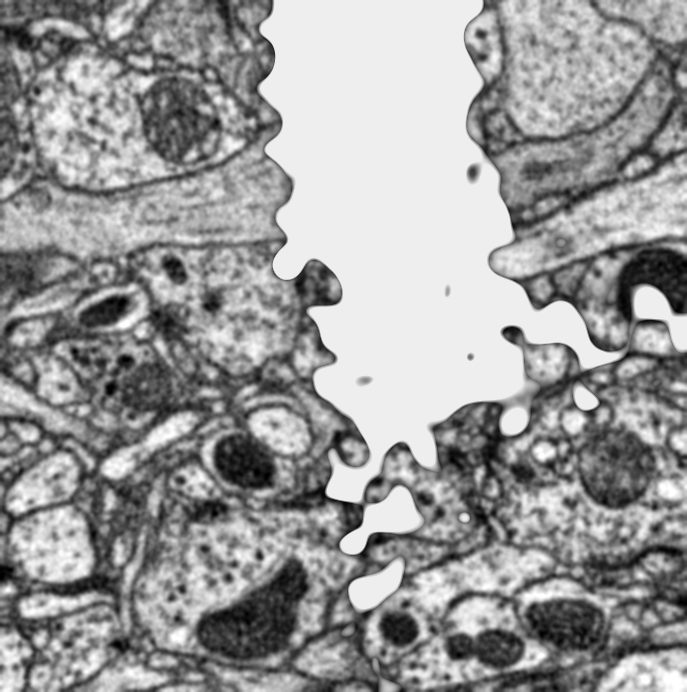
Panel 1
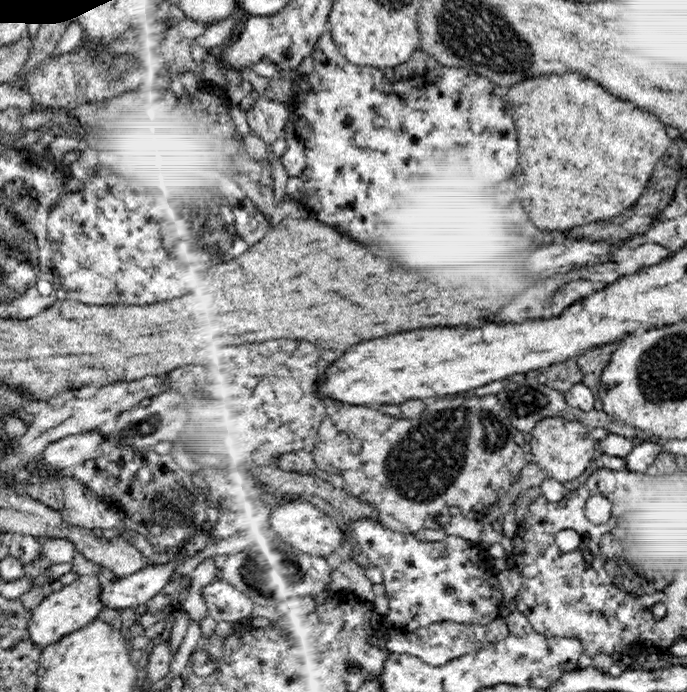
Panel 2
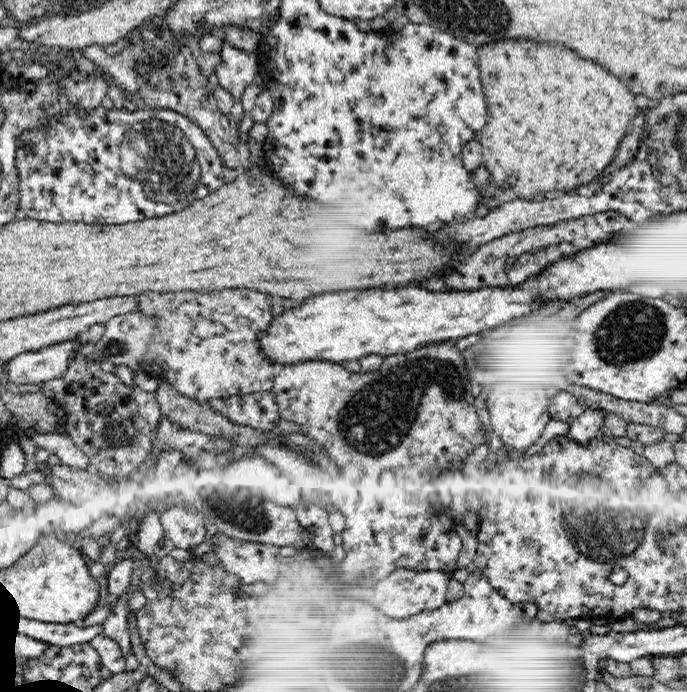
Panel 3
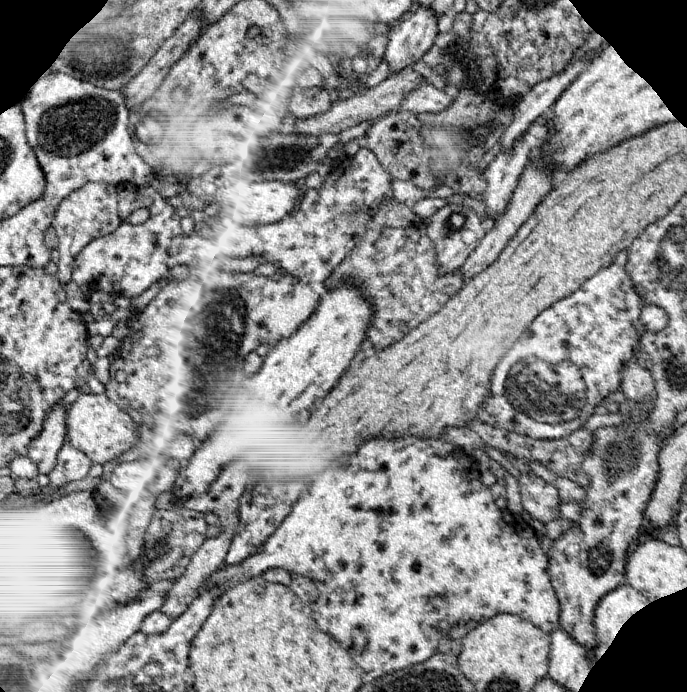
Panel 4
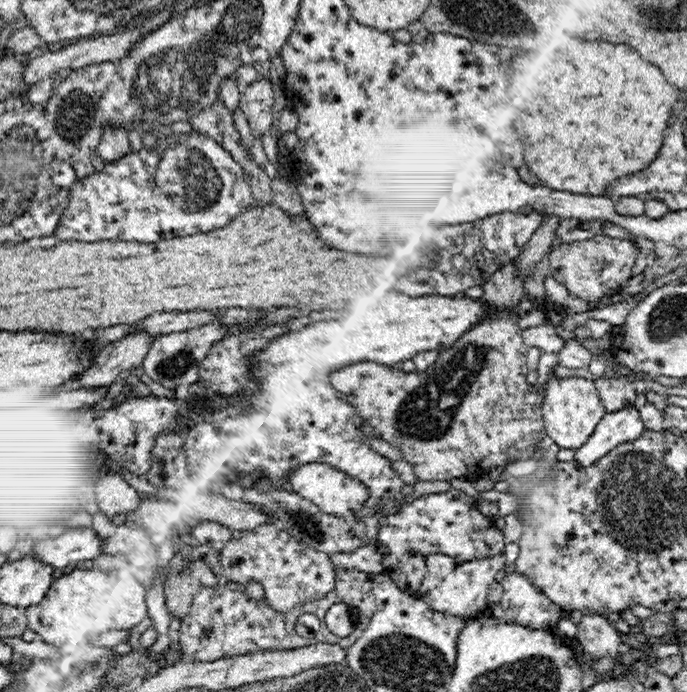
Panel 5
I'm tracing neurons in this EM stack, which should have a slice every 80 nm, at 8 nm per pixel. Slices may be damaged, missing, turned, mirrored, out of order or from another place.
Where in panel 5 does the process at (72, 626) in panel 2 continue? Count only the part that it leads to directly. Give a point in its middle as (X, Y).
(23, 584)

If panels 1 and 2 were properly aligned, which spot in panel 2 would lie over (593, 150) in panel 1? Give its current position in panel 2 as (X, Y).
(607, 237)

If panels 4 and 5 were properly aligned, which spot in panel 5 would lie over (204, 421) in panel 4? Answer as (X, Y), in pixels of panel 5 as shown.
(493, 342)

